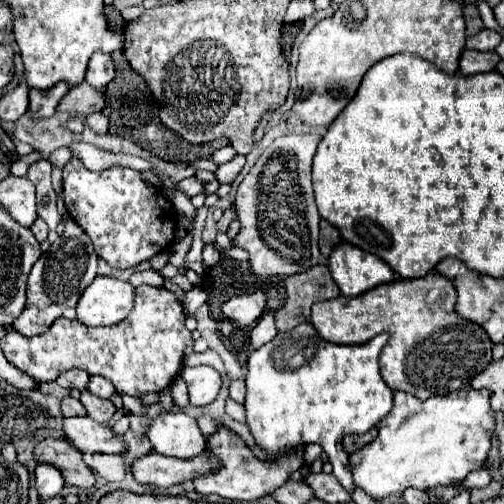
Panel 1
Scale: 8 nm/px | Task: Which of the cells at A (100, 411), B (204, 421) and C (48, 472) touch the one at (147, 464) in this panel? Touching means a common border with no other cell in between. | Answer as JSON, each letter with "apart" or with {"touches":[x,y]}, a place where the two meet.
{"A":"apart","B":"apart","C":"apart"}

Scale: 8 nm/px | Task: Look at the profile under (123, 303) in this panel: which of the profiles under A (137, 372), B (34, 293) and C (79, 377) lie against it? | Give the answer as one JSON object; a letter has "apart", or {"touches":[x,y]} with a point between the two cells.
{"A":{"touches":[115,323]},"B":{"touches":[84,290]},"C":"apart"}

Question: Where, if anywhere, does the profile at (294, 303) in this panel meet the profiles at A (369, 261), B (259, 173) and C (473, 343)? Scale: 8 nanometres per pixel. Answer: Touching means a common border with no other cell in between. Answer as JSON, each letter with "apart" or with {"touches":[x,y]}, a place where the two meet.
{"A":{"touches":[332,277]},"B":{"touches":[304,270]},"C":{"touches":[319,301]}}

